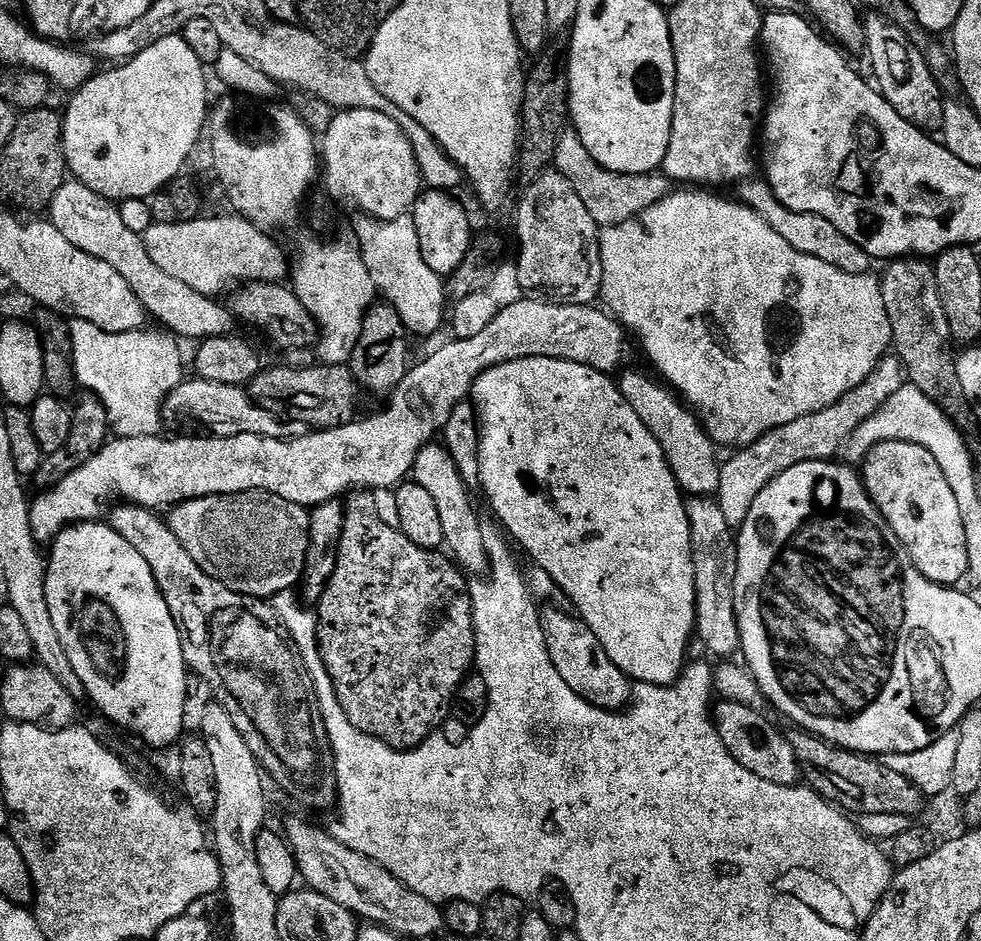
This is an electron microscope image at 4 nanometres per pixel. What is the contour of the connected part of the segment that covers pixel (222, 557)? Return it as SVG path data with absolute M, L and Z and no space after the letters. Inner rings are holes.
M269 492L203 496L175 505L168 514L166 523L174 538L178 538L182 544L182 550L186 550L186 554L207 576L243 596L271 598L293 589L300 578L300 570L305 568L308 561L309 509L294 502L286 502L286 498L278 498Z

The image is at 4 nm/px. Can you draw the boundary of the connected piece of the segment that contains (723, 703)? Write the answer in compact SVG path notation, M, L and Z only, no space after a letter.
M720 700L714 708L718 734L726 750L739 764L746 766L750 774L766 778L766 782L793 786L801 779L800 763L796 760L787 735L783 731L780 733L766 717L764 712L755 712L750 705L739 705L737 701Z

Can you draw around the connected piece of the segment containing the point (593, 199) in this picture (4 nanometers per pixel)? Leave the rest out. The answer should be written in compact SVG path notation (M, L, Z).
M574 130L561 132L556 147L556 159L554 161L555 171L560 172L574 186L578 198L582 198L586 210L590 210L590 218L598 226L611 226L621 224L627 220L634 220L640 216L645 209L657 204L670 195L670 181L663 174L618 174L598 166L594 158L590 158L590 152L578 138Z

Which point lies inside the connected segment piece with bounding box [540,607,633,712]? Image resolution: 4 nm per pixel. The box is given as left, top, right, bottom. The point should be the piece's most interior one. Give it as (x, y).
(574, 648)

